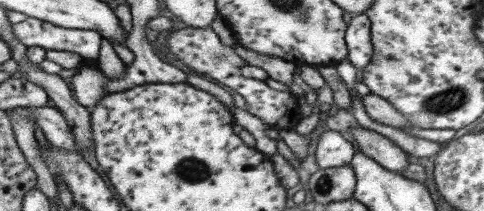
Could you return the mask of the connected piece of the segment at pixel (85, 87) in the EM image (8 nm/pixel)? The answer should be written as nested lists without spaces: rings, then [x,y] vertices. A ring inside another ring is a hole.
[[[81,66],[76,74],[70,79],[73,98],[76,103],[92,109],[108,90],[104,90],[104,83],[108,83],[108,78],[104,78],[96,67]]]

